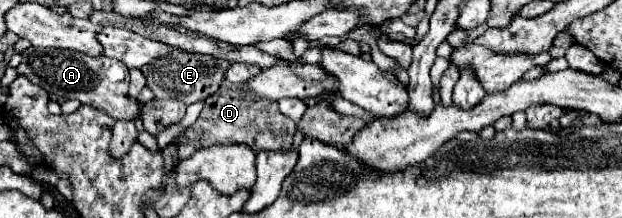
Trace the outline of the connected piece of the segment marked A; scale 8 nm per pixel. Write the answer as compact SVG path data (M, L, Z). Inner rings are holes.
M30 47L22 55L22 63L18 65L20 75L28 75L32 83L44 87L48 93L58 95L60 99L78 99L84 105L92 105L116 119L134 119L140 115L140 107L136 99L128 95L128 67L122 61L110 57L88 57L82 53L62 51L62 49L38 49Z

